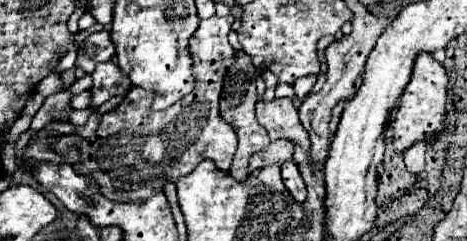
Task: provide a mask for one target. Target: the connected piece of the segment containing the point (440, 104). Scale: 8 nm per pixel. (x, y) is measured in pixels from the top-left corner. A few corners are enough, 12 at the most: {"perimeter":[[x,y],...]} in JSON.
{"perimeter":[[420,53],[394,123],[394,149],[446,127],[446,69]]}

